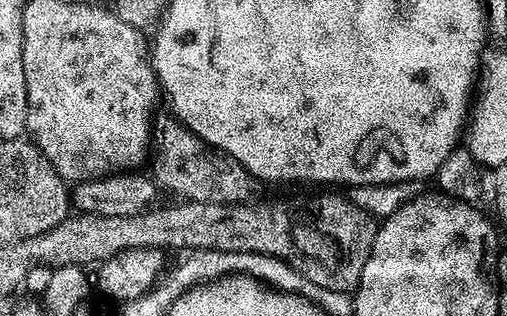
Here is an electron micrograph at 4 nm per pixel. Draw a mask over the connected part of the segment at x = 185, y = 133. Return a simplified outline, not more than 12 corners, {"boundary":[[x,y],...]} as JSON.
{"boundary":[[167,115],[151,129],[159,184],[184,200],[249,203],[260,184]]}

